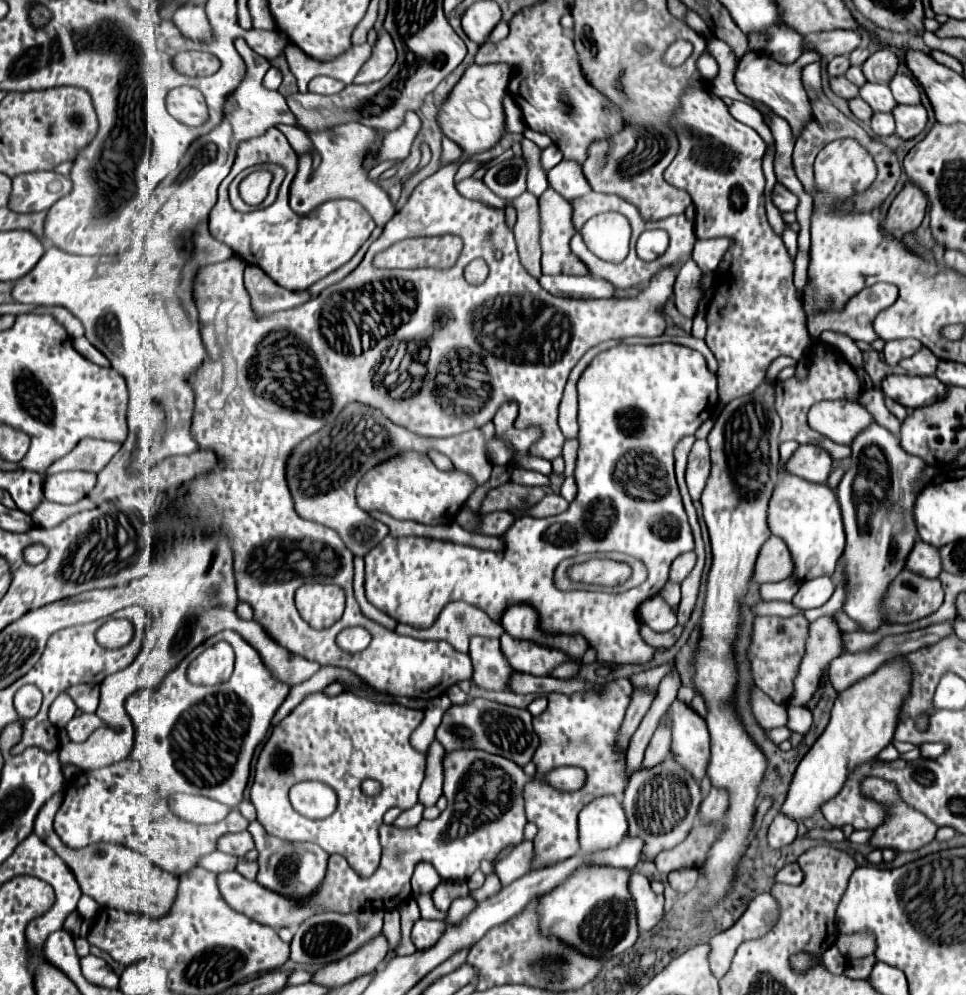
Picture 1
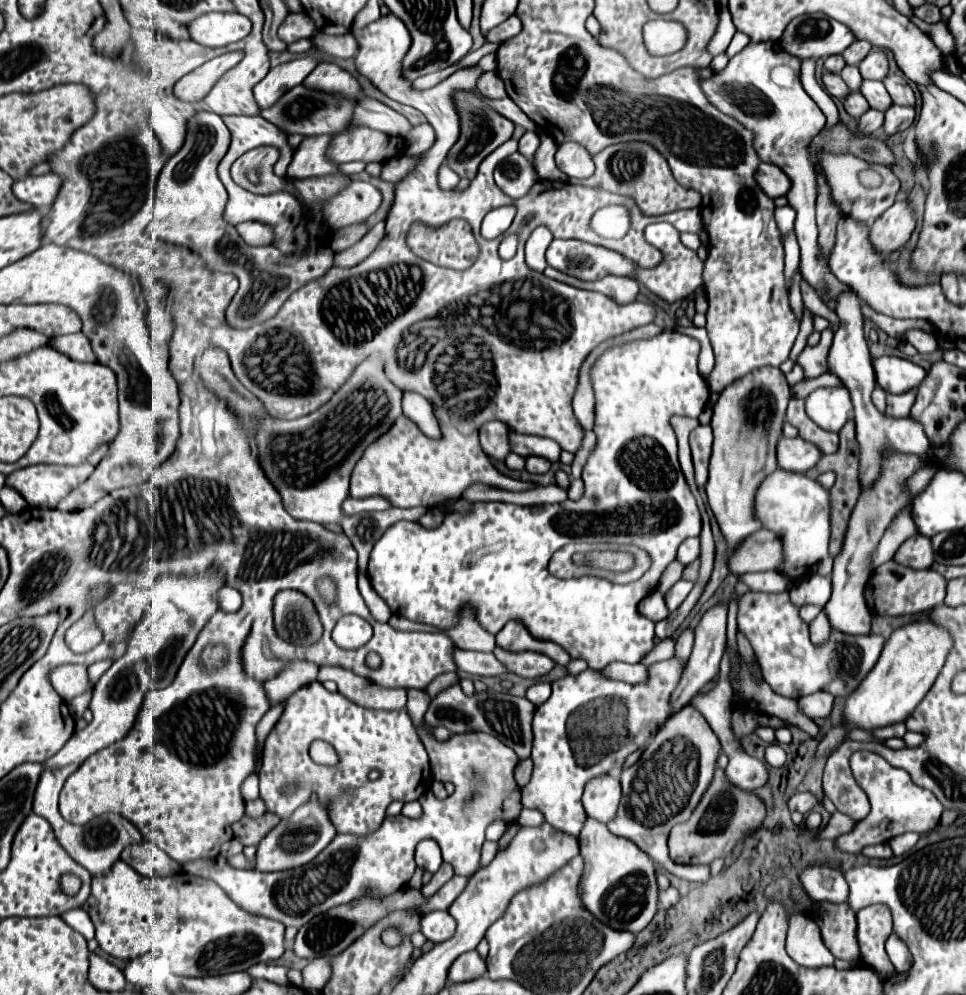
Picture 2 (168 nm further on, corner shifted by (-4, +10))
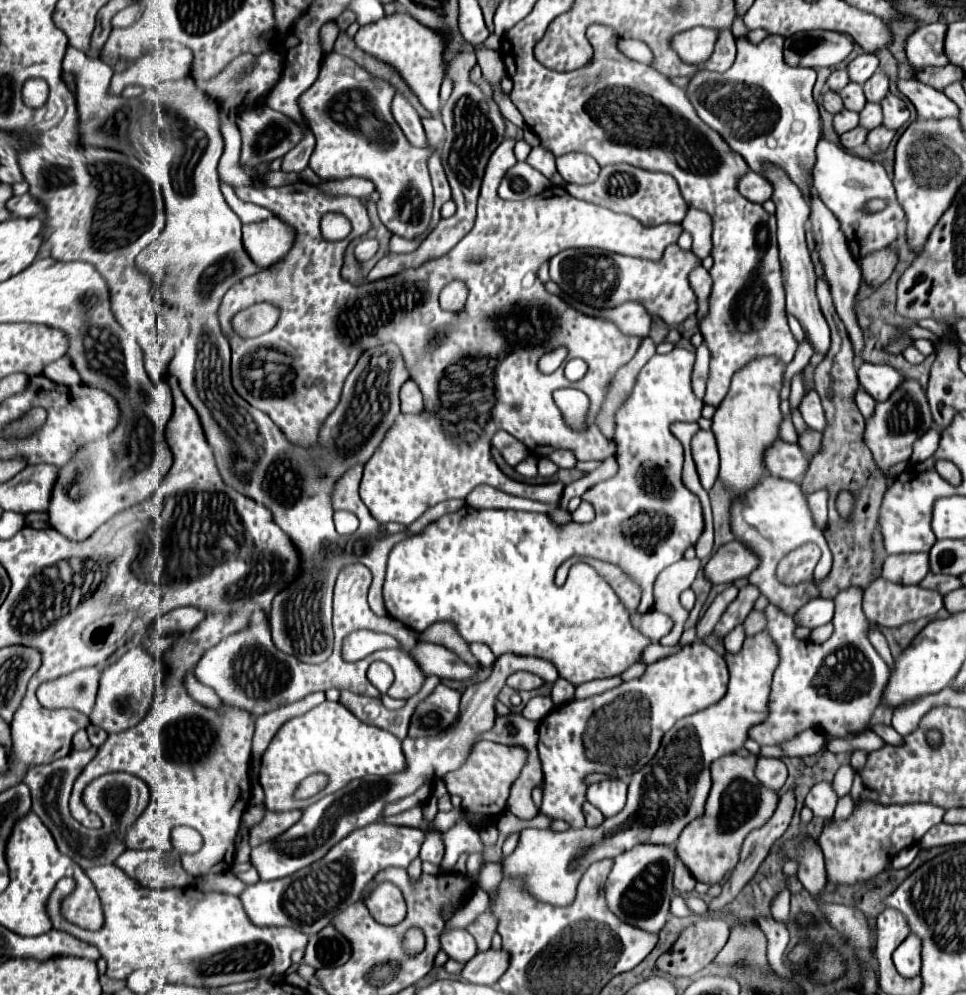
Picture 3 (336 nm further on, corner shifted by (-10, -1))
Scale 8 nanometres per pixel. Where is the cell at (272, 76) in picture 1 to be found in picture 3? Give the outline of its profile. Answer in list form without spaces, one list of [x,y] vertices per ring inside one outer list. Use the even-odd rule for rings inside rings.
[[[329,21],[329,23],[325,23],[321,27],[321,49],[323,49],[323,53],[333,51],[333,43],[335,43],[337,35],[339,35],[339,29],[337,29],[337,25],[333,21]]]

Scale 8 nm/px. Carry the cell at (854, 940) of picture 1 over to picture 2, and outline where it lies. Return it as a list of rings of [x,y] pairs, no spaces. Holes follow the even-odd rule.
[[[885,904],[867,906],[857,912],[857,940],[863,956],[863,964],[875,970],[881,978],[897,976],[893,964],[885,952],[885,940],[893,932],[891,910]]]

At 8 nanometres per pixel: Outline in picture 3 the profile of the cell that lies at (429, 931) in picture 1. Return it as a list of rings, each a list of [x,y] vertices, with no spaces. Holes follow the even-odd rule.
[[[449,929],[441,933],[441,949],[455,961],[467,963],[475,953],[475,939],[465,929]]]

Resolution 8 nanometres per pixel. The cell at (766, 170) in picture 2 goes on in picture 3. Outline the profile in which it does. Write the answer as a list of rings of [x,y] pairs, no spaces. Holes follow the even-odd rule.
[[[749,171],[741,181],[739,181],[739,193],[745,195],[749,201],[753,203],[765,203],[771,199],[773,195],[773,187],[771,183],[763,177],[763,175],[757,175],[753,171]]]

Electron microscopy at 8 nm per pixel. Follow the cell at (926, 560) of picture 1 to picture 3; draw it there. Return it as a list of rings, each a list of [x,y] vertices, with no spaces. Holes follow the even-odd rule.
[[[909,553],[909,555],[889,555],[883,561],[881,577],[903,585],[917,585],[927,573],[929,573],[929,555]]]

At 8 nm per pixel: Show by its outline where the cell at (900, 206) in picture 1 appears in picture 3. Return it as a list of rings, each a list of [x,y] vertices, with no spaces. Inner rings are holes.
[[[895,245],[883,249],[883,251],[875,251],[871,255],[865,255],[859,261],[865,283],[869,283],[873,287],[885,283],[891,277],[895,265],[897,265],[897,257],[899,255],[897,255],[897,247]]]

